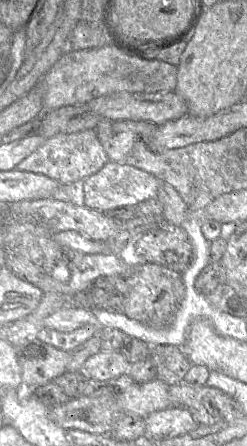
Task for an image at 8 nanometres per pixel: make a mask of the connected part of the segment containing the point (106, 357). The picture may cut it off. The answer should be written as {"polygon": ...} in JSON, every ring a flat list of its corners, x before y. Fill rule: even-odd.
{"polygon":[[100,351,86,360,82,371,89,378,99,381,109,381,120,375,127,374,130,365,120,351]]}

